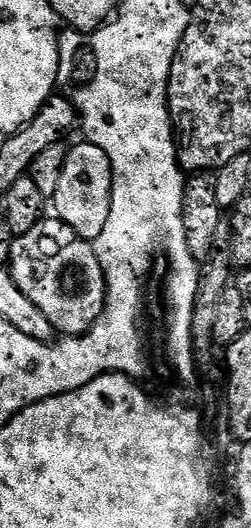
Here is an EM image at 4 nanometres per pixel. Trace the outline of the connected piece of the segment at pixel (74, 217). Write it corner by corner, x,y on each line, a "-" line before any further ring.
81,143
73,145
67,155
67,163
63,167
63,179
59,181
59,191
51,198
51,205
57,208
56,216
64,224
73,228
78,238
90,243
107,227
107,219
111,215
111,195
113,194
113,168
107,155
99,147

